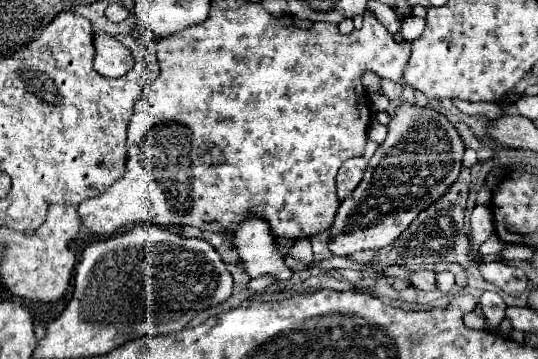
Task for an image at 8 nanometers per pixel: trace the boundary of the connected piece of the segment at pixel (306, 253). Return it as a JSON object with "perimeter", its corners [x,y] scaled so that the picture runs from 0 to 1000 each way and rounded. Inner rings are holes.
{"perimeter":[[[554,666],[550,677],[546,677],[546,688],[539,694],[539,710],[546,716],[546,721],[554,721],[554,727],[561,727],[561,733],[580,733],[580,688],[576,688],[576,666]]]}

